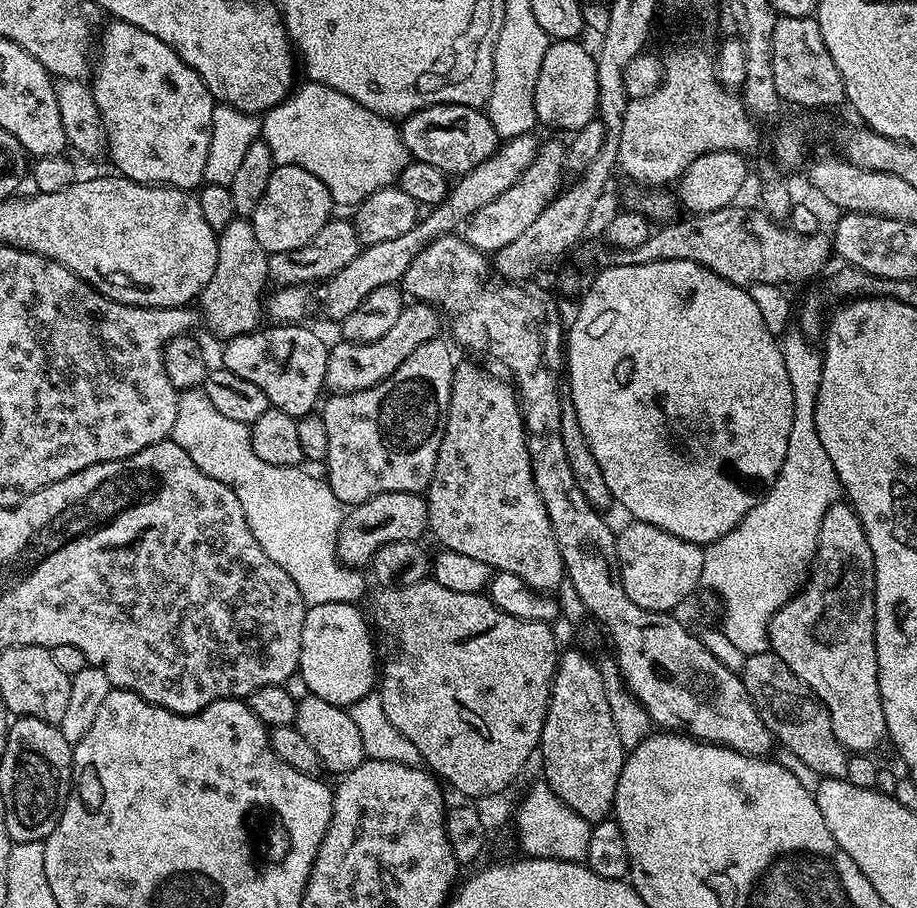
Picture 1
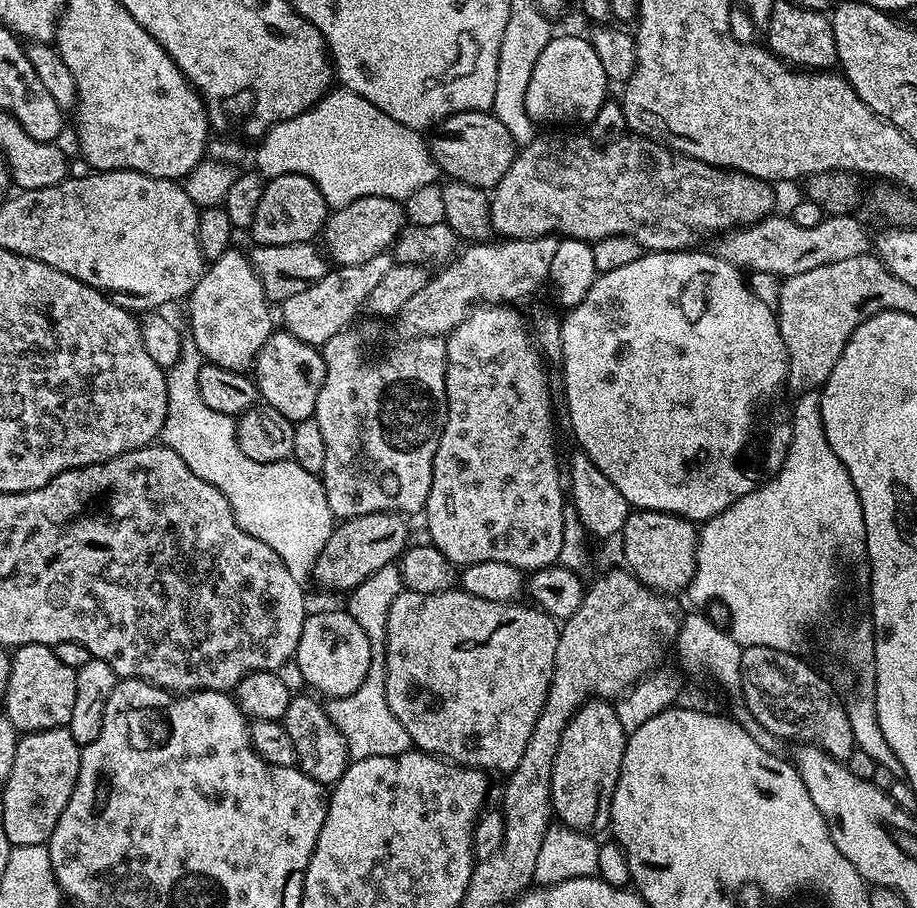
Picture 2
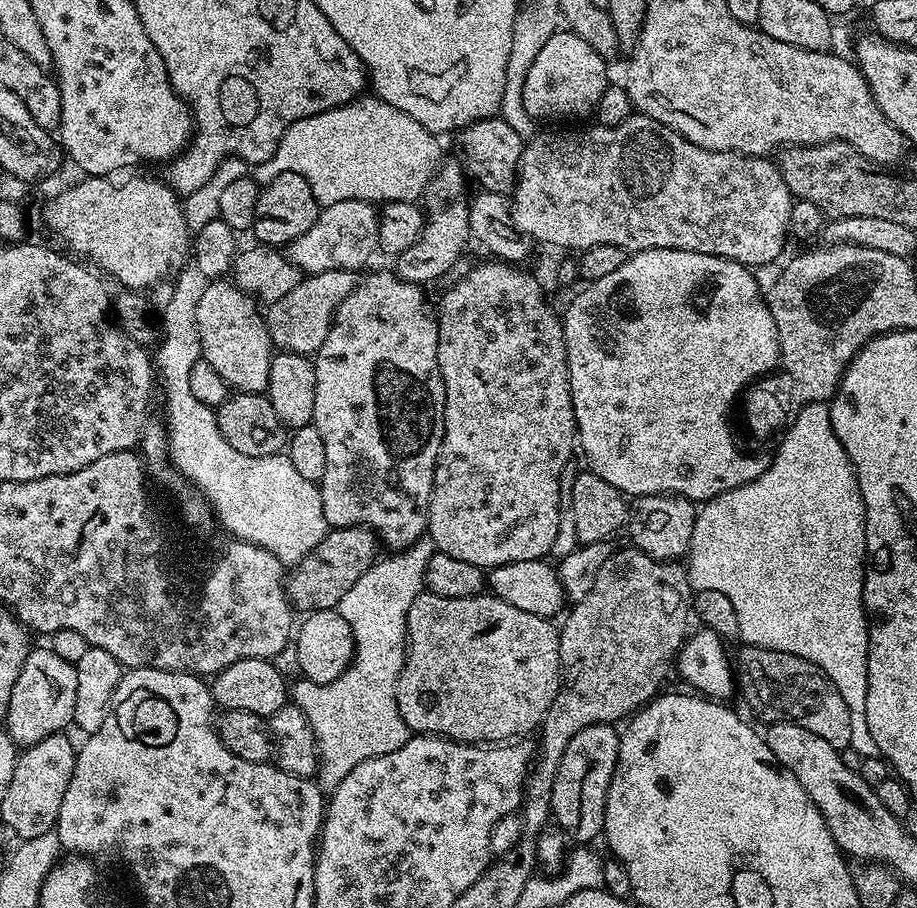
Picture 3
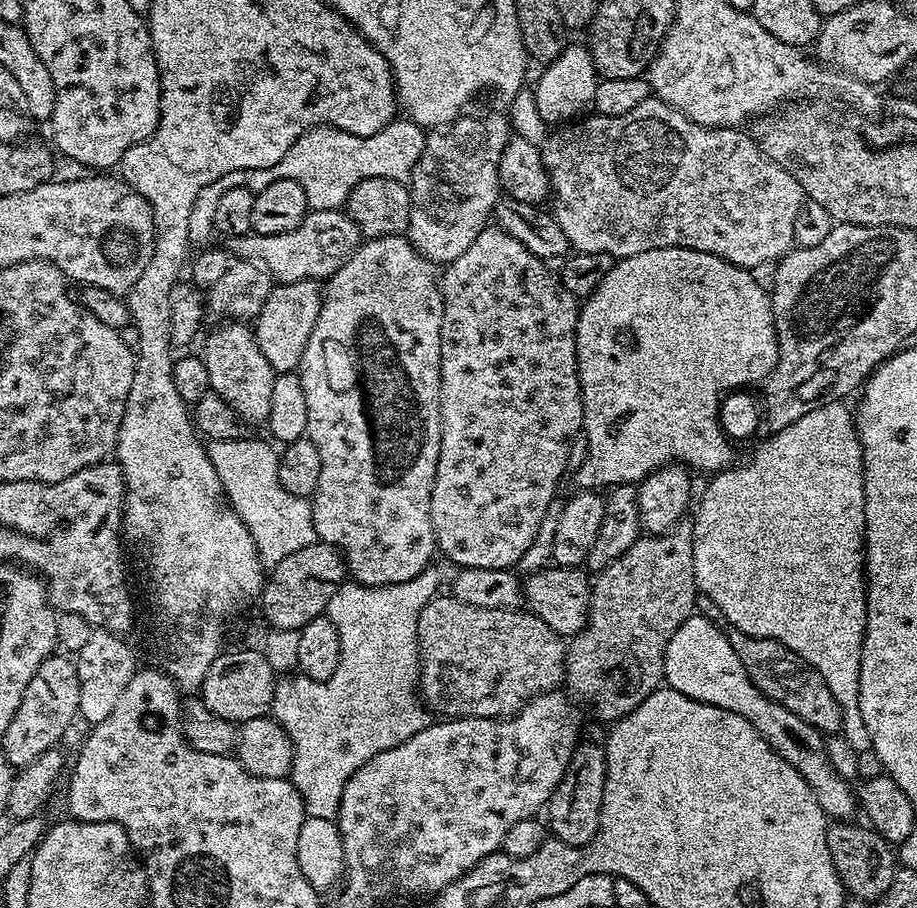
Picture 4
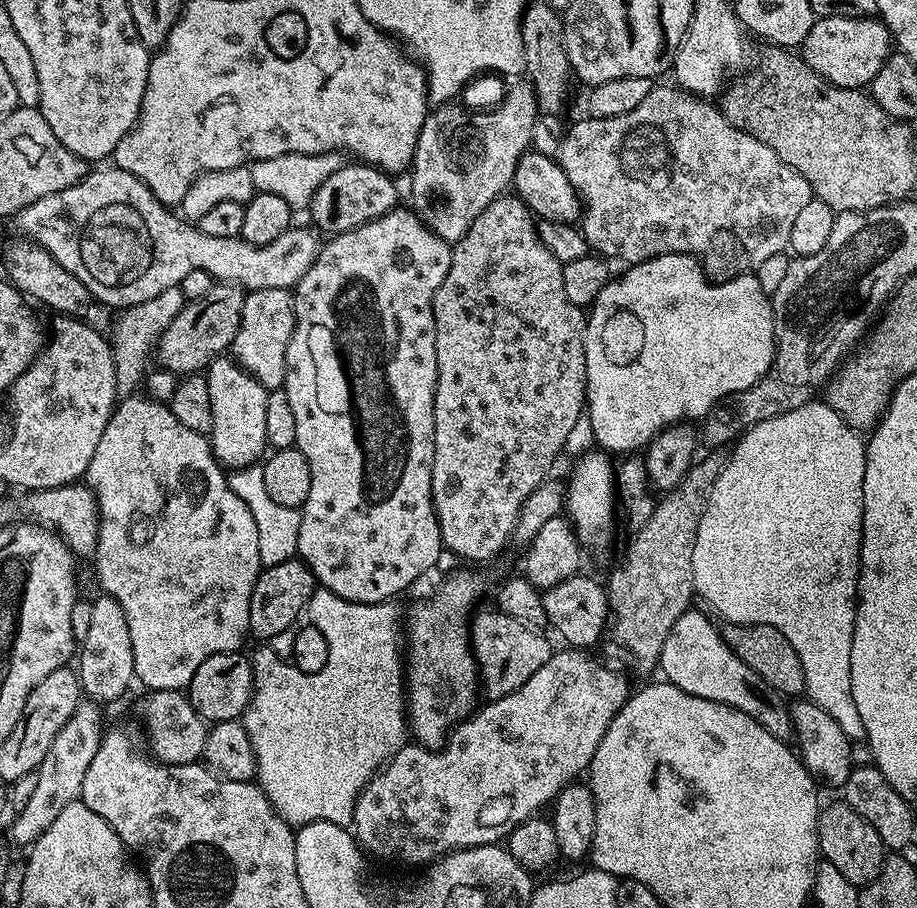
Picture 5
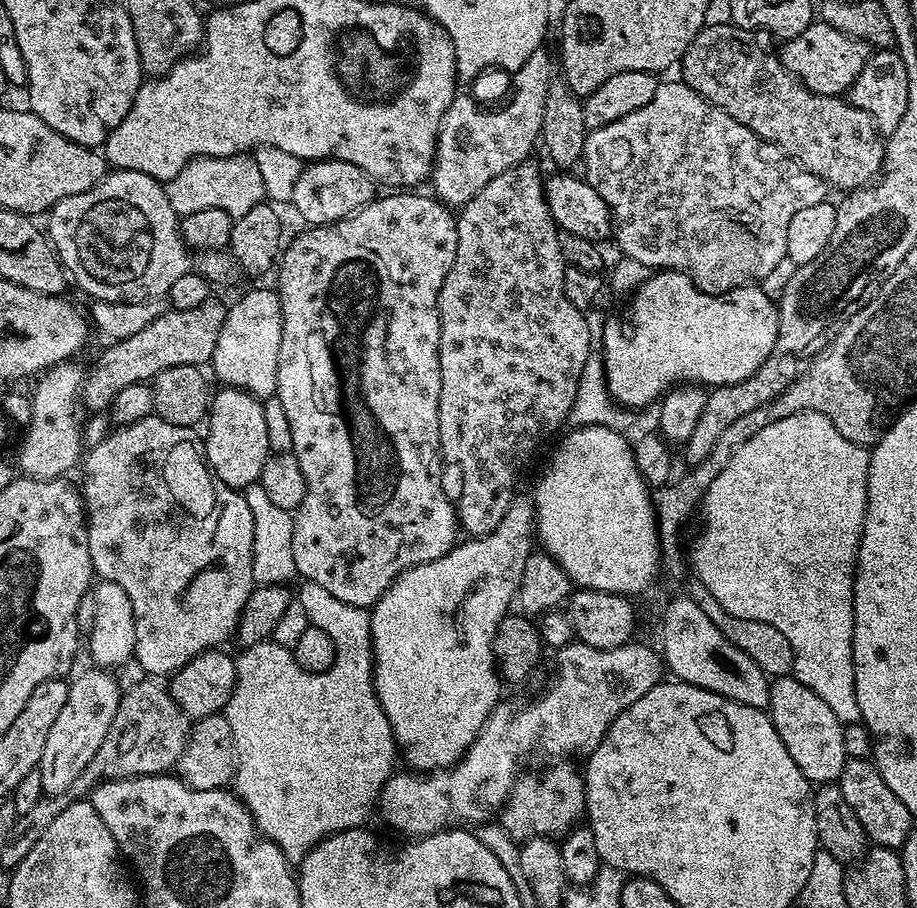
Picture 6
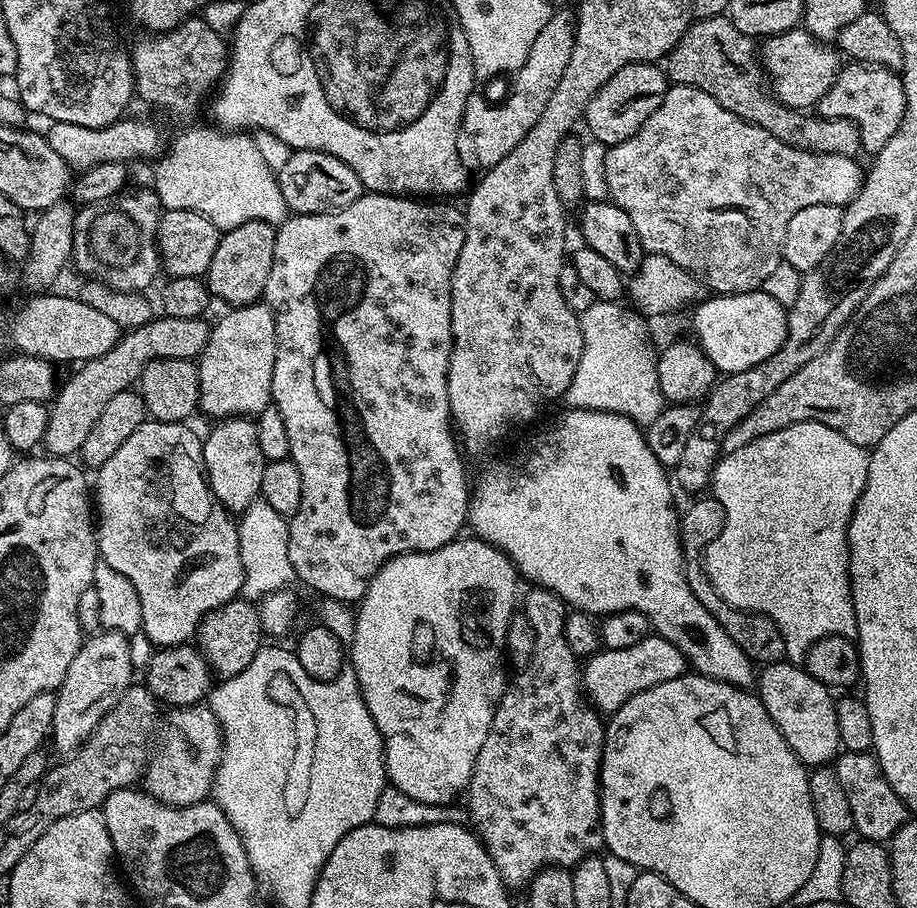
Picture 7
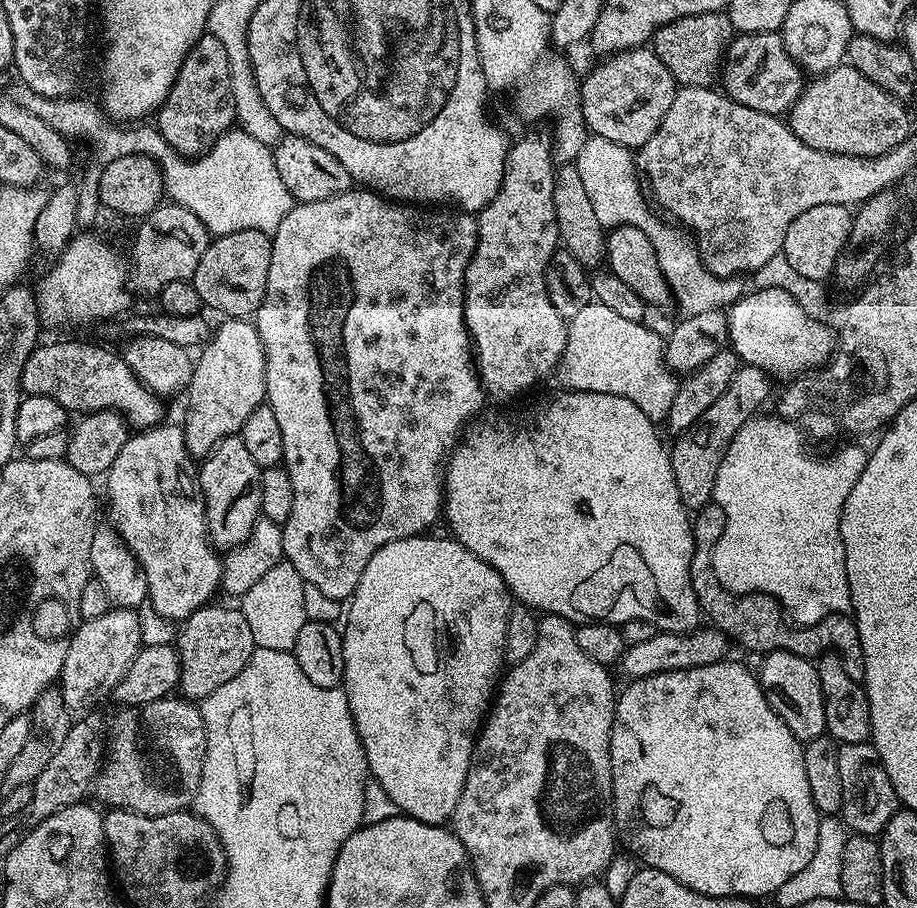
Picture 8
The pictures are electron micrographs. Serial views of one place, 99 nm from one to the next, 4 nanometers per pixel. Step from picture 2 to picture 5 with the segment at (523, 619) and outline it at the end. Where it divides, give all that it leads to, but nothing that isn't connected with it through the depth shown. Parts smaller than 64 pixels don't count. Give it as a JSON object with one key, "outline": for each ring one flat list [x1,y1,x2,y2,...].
{"outline":[[477,611,470,620,470,639,472,654,476,658,478,680,483,695,485,692,489,701,518,690,518,686,527,682,534,670,542,670,542,666,546,666,554,651,554,645,544,637,543,631,526,626,505,612,491,611]]}

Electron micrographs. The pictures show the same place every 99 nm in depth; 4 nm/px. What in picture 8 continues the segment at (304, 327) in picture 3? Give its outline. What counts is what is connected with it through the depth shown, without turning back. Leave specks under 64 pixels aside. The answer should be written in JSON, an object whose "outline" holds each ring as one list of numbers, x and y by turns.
{"outline":[[228,318,199,349,186,389,188,413,182,419,186,446,194,458,207,458,227,436,235,436,251,411,266,400,266,358,262,338,248,318]]}

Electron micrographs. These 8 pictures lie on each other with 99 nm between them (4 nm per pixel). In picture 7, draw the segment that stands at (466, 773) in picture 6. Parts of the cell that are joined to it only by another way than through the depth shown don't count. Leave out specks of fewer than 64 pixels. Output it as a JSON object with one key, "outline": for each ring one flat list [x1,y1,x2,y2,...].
{"outline":[[649,634,642,638,642,642,634,642,634,646,625,646,622,650,604,648,587,657,582,664,582,688,588,703,597,712,611,714,634,698,634,694,642,694,642,690,650,690,650,686,683,676,689,668,687,658,678,650,678,646,674,646,674,642]]}

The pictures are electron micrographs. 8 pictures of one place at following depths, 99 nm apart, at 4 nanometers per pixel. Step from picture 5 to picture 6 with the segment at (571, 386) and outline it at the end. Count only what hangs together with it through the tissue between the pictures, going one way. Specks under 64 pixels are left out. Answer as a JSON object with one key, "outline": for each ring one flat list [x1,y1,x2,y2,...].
{"outline":[[531,159,523,160,521,164,514,165,510,170,502,170,502,174,498,174,498,178,490,178,490,182,486,182,486,186,482,186,482,190,478,190,478,194,474,194,474,198,470,198,470,202,466,202,459,209,456,216,456,229,458,230,458,250,454,254,454,266,450,266,450,270,446,274,446,282,442,282,442,290,438,294,438,314,440,315,440,345,438,346,438,362,440,363,440,373,442,374,442,390,438,398,438,438,440,439,440,455,445,461,448,460,454,467,460,471,460,497,455,497,456,518,461,529,468,531,469,537,485,536,490,534,498,526,498,522,502,522,502,518,506,514,506,510,511,506,514,499,514,491,512,487,516,484,516,471,524,464,524,459,543,442,544,436,548,436,551,432,556,432,560,427,565,427,568,415,570,414,571,406,574,403,575,391,578,388,579,376,582,374,583,367,586,366,588,357,593,355,592,340,594,344,594,333,589,328,589,317,585,315,581,309,574,306,574,302,570,302,570,298,566,298,566,290,564,289,564,269,566,267,562,258,562,250,558,246,558,238,560,232,556,227,554,218,550,214,550,210,546,206,546,198,544,197,544,182,545,177,540,176,540,168,536,164,532,164]]}

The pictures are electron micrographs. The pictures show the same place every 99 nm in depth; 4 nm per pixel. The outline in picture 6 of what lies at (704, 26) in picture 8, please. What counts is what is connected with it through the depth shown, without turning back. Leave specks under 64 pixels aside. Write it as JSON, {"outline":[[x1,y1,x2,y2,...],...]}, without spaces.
{"outline":[[731,22,711,24,701,28,678,65,683,83,689,84,699,96,706,98,726,114,730,114,730,118,742,122,742,126,754,130,758,138,781,148,785,154,818,178,822,178,824,183,833,189,862,188,881,175,885,141,870,114,866,114,866,110,858,110,858,106,848,103,847,99,839,96,813,94,805,84,793,78,780,60,777,41,769,32,737,28]]}

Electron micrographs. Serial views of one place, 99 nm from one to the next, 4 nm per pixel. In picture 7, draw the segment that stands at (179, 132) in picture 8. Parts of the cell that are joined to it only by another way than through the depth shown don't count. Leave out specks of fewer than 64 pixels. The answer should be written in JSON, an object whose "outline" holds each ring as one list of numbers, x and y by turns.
{"outline":[[189,18,165,32,140,35,144,36,138,37,136,45,131,45,130,48,135,95,139,99,141,96,146,103,153,104,156,108,165,108,172,116,194,115,199,110,204,95,208,91,211,93,219,85,224,78,224,73,228,70,230,48,225,37,210,30,210,26,206,26,203,18]]}

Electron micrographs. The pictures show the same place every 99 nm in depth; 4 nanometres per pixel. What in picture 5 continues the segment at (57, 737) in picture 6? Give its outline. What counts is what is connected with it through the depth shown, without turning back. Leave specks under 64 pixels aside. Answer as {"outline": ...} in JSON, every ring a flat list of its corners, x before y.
{"outline":[[82,702,74,710,66,726,58,730,58,738,54,738,46,758,36,772,38,783,34,785,30,799,26,801,26,806,18,809,16,817,11,817,12,829,6,836,13,845,35,844,36,839,46,830,46,826,50,826,50,822,54,822,54,818,58,818,58,814,62,814,62,810,70,806,70,802,80,799,82,778,86,778,86,769,94,759,94,754,98,752,100,738,106,731,106,725,100,718,102,719,102,708,99,703]]}

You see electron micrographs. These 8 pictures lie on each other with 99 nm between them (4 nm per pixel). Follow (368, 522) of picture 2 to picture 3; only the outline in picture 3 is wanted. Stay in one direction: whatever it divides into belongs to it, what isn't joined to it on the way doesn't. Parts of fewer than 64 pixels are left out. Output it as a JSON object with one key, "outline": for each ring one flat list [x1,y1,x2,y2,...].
{"outline":[[363,527,338,528,324,533,322,542,306,554,297,564,291,565,286,576,284,592,288,596,293,609,297,613,307,614,336,608,339,605,342,594,370,570,370,566,378,559,378,537,375,532]]}

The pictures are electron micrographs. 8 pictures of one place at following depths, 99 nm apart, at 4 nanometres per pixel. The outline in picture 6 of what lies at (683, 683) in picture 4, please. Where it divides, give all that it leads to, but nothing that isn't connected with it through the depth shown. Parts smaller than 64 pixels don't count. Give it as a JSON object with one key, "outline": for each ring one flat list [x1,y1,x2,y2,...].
{"outline":[[680,594,677,600,670,601,664,612,662,659,667,671,673,672,677,681,722,694,722,698,742,702,742,706,767,709,770,677,761,670,758,662,754,662,754,658,750,658,750,654,738,650,734,642,726,639,722,630,706,618,702,606,687,594]]}

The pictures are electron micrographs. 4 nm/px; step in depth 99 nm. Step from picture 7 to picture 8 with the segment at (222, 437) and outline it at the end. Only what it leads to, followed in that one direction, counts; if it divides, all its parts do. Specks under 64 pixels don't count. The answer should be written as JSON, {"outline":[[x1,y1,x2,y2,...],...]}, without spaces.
{"outline":[[240,435,227,436,220,445,203,461,198,468,198,492,202,497,204,513,208,519,208,537,220,550,237,548,246,538,250,538,250,530,254,530,254,522,261,519,260,511,260,474,261,468,254,462,254,457,246,450,246,442]]}

